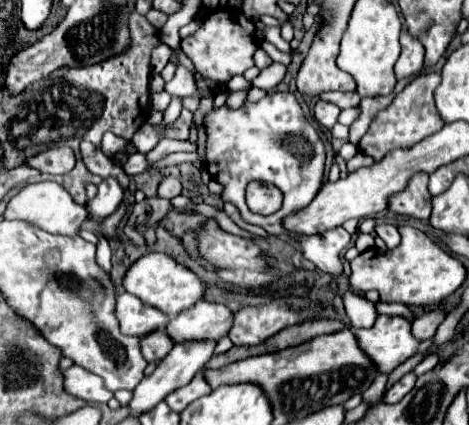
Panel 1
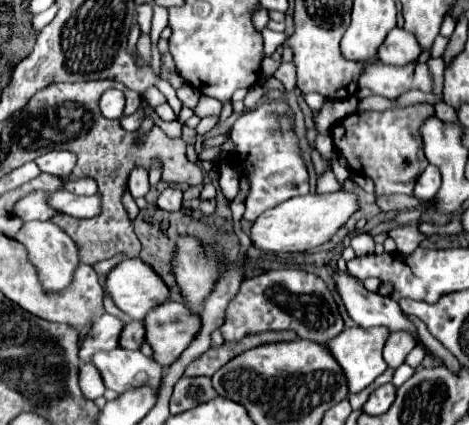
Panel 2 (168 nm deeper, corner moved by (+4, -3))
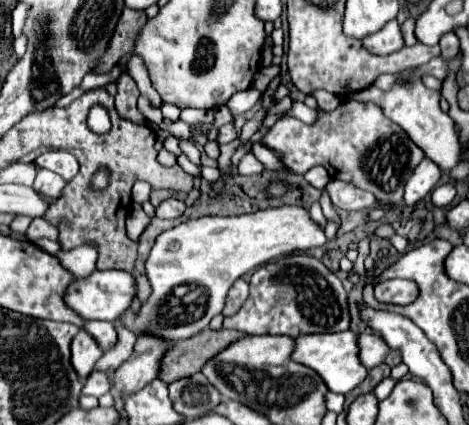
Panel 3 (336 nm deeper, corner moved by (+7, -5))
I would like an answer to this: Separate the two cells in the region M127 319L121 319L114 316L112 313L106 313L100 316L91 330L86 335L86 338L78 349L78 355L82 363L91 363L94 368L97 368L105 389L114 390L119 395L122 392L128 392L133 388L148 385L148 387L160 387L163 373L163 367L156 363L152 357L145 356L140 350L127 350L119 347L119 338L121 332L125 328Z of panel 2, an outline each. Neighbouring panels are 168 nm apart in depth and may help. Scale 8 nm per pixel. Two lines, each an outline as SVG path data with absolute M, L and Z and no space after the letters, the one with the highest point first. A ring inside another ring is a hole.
M106 313L100 316L86 338L78 349L78 355L82 363L90 363L91 355L98 351L111 351L119 347L119 338L125 328L127 319L121 319L112 313Z
M120 347L111 351L94 352L90 363L97 368L105 389L114 390L119 395L144 385L159 388L165 372L159 363L140 350Z

